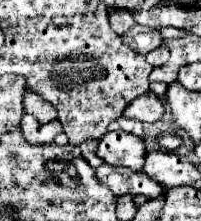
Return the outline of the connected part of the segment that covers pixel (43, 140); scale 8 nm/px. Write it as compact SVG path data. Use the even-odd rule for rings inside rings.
M25 114L21 120L21 130L30 144L50 144L62 132L62 124L58 120L40 124L33 115Z

